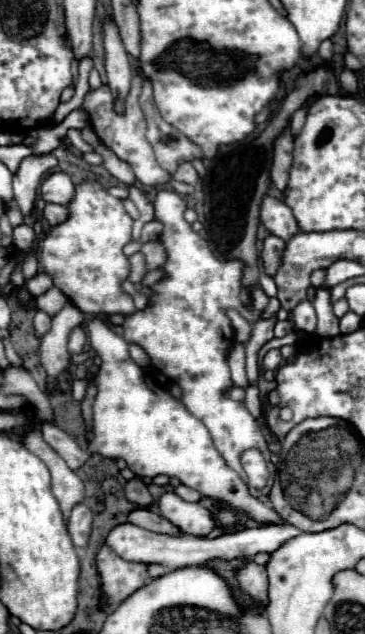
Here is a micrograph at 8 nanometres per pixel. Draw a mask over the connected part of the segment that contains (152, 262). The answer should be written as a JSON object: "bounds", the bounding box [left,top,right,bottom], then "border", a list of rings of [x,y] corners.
{"bounds":[141,241,165,269],"border":[[[149,241],[141,247],[141,253],[145,255],[147,261],[147,269],[159,269],[165,263],[165,255],[163,255],[163,245],[161,241]]]}

